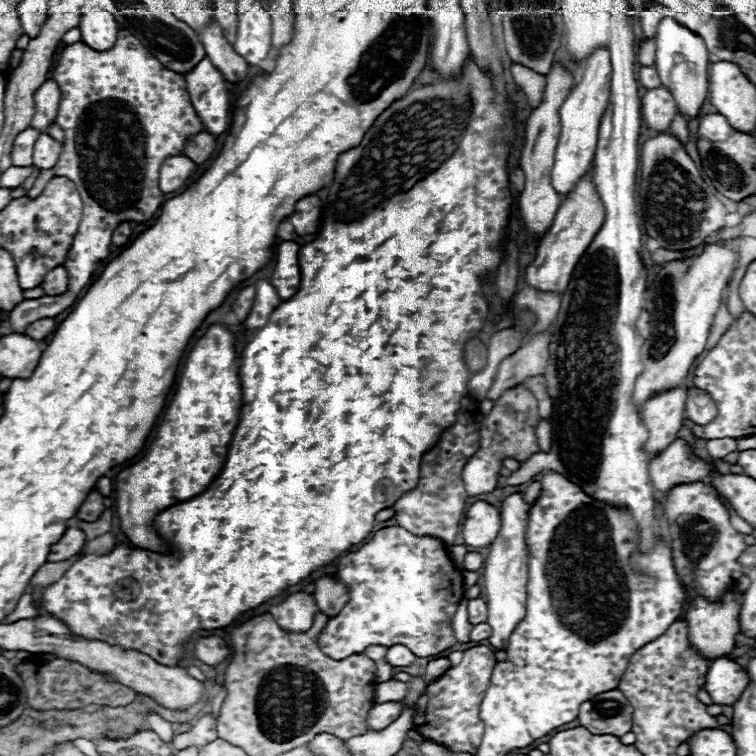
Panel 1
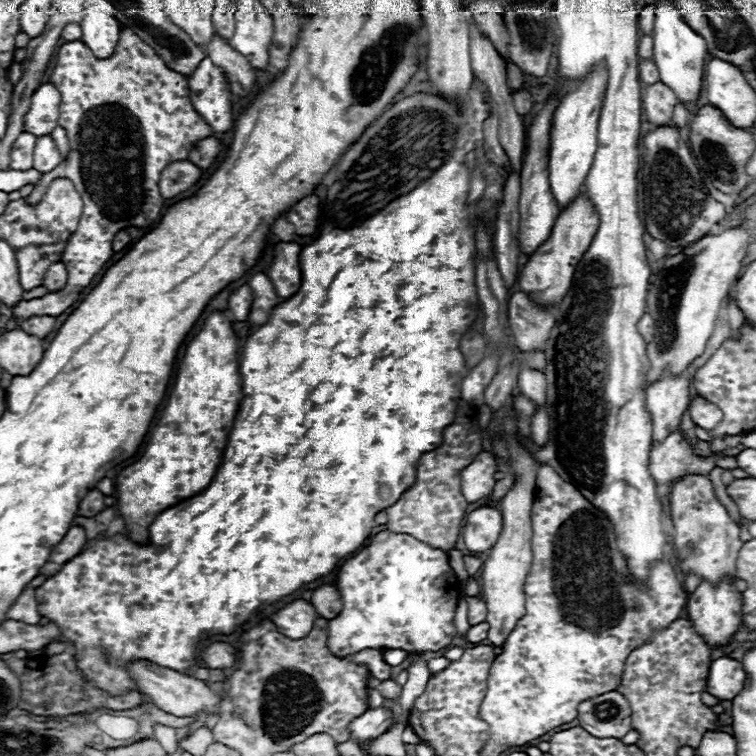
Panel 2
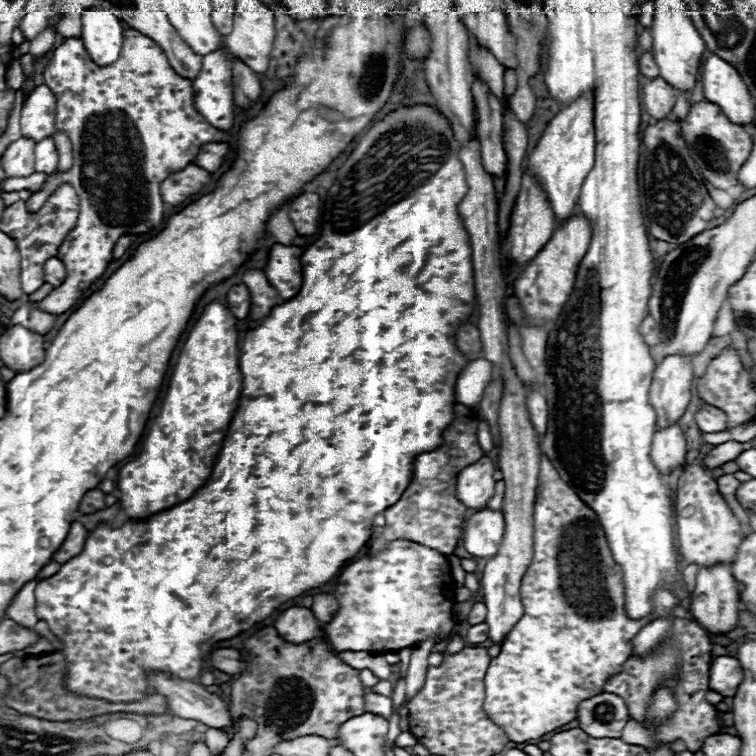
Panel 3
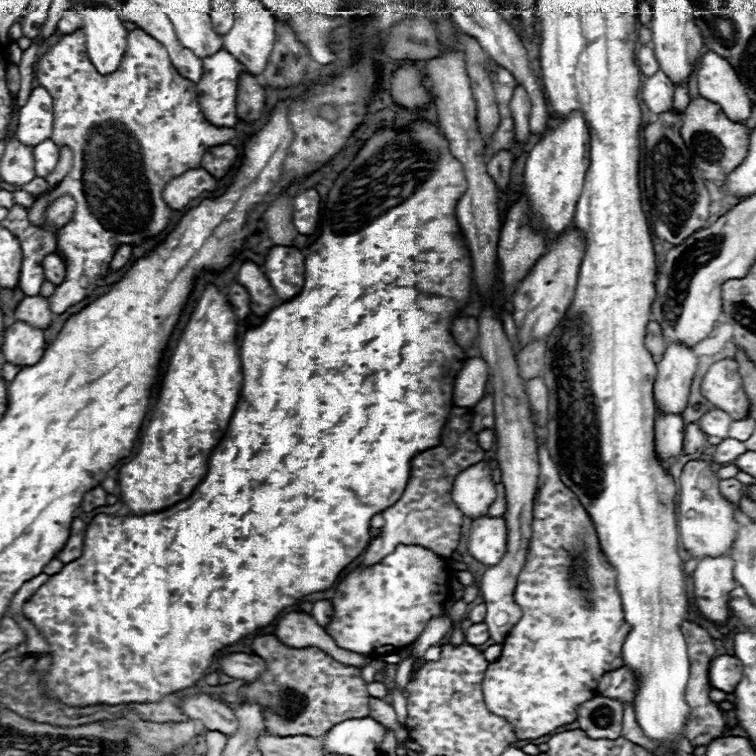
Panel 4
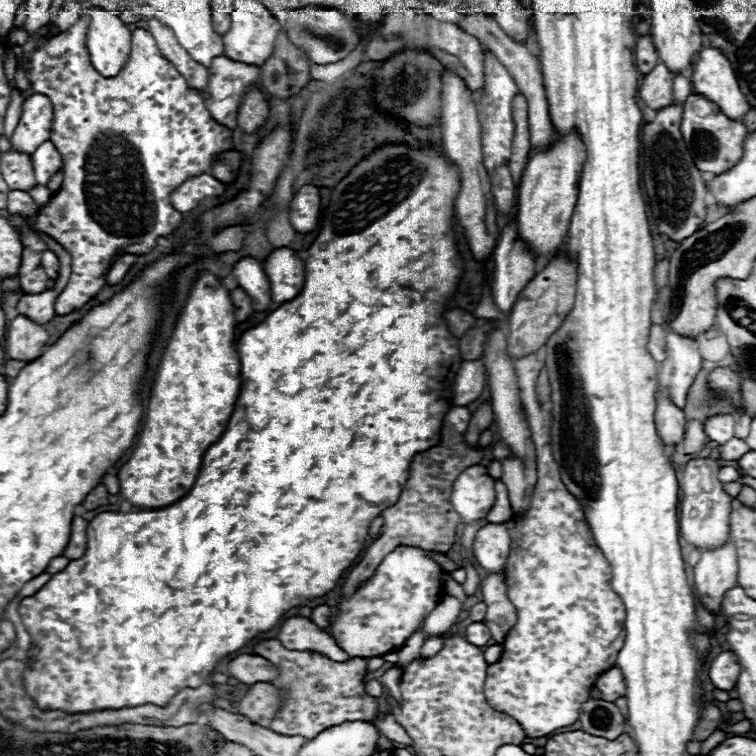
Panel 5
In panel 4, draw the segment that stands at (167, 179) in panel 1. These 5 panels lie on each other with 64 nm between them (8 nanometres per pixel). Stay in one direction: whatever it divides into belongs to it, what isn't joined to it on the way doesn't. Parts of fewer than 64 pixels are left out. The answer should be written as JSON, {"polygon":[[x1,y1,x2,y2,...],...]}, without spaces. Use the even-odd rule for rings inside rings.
{"polygon":[[198,168,174,178,166,186,164,200,170,208,182,210,202,192,216,192,216,190,218,190,218,180,212,174,208,174,204,168]]}

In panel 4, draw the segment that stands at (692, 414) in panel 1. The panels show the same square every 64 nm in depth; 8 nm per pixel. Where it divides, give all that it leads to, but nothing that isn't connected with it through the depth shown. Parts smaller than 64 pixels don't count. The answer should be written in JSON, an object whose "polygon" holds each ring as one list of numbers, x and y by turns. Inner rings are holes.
{"polygon":[[716,408,714,412,708,412,706,416,702,416,702,420,698,420,698,424,706,436,718,436,724,440,724,438,728,438,732,418,724,410]]}

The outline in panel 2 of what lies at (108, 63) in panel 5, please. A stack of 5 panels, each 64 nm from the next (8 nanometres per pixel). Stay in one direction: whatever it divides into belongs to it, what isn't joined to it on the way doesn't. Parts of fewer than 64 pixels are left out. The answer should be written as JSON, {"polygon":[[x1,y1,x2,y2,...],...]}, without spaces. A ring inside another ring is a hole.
{"polygon":[[90,6,80,22,82,42,92,50,96,58,110,58,120,40,120,22,98,6]]}

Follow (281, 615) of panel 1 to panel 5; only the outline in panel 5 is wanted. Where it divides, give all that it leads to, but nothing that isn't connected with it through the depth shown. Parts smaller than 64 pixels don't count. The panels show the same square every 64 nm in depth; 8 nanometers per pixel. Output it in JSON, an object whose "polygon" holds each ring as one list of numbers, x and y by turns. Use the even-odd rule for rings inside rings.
{"polygon":[[302,616,288,618,278,632,278,640,288,650,300,650,300,652,312,650,312,652,320,652,336,662,344,662,350,658,350,656,346,656,346,652,342,648,338,648,338,644,334,642,334,638,330,634,326,634,312,620,302,618]]}

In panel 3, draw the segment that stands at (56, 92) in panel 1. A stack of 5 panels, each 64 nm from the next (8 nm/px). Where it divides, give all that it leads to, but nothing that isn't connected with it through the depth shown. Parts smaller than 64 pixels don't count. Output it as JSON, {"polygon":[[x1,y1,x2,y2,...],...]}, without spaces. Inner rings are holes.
{"polygon":[[44,84,36,86,20,116,20,130,24,138,32,138,34,142,40,142,54,134,54,116,56,116,56,96,46,88]]}

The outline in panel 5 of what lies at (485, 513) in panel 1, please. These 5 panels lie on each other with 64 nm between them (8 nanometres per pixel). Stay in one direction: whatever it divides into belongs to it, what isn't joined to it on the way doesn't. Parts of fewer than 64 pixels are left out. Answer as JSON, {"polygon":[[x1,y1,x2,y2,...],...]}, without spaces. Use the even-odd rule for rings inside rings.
{"polygon":[[486,524,478,530,474,540,474,560,488,574,502,572,510,552,510,536,504,524]]}

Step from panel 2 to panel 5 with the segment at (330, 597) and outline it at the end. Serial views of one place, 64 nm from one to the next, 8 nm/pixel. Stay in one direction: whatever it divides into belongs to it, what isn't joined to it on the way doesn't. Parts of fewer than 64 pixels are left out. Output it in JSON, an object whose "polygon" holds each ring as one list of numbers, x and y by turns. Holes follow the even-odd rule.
{"polygon":[[316,606,312,610,312,622,318,626,318,628,328,628,330,626,330,616,332,616,332,610,330,606]]}

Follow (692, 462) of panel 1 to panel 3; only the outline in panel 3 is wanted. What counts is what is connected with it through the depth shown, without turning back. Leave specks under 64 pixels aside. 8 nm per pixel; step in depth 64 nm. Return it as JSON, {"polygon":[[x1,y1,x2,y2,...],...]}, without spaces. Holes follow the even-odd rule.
{"polygon":[[678,422,656,428,654,432,654,444,652,444,652,460,658,466,658,470,664,474,680,464,684,464,686,456,686,438],[730,440,730,442,718,444,718,446,716,446,716,456,708,456,708,458,704,460,704,466,706,466,708,470,710,470,710,468,718,468,718,466,730,462,730,460,736,460,742,452,744,452,744,448,742,448,740,442]]}

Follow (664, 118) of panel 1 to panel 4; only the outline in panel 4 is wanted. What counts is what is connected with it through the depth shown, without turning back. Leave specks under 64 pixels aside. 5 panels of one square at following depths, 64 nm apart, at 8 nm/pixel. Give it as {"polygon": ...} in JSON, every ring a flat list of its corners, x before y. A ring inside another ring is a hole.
{"polygon":[[662,68,642,84,642,100,654,114,672,110,674,82,662,72]]}

